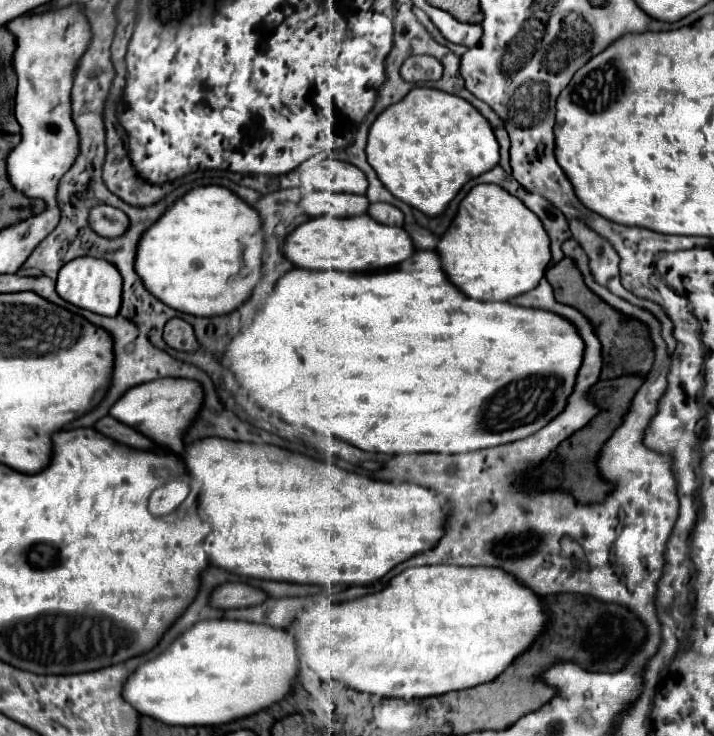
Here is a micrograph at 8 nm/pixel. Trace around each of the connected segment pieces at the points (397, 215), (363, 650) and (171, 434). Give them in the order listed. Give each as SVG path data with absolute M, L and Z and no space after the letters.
M386 202L370 204L368 214L370 214L372 218L376 218L378 222L388 224L388 226L402 226L402 224L404 224L404 214L402 214L396 206L386 204Z
M424 566L408 568L394 576L378 594L368 594L342 604L332 604L326 598L308 606L298 614L290 634L294 634L298 654L302 654L304 668L310 672L338 680L358 692L408 700L440 696L496 680L498 674L538 640L546 630L548 620L550 612L542 598L502 568Z
M160 378L154 382L146 382L146 386L136 386L128 390L112 408L110 416L120 422L134 426L138 432L152 438L156 444L166 446L168 450L182 454L184 452L184 434L194 422L204 402L204 388L196 380L186 378Z

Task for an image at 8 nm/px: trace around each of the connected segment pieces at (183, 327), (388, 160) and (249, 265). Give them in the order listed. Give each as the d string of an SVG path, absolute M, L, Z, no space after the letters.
M170 318L164 326L164 340L168 346L184 352L198 350L198 342L194 338L194 330L182 318Z
M416 86L412 88L402 102L388 106L370 126L368 134L368 162L376 170L378 178L384 186L402 202L412 208L422 210L428 216L438 216L446 210L450 200L458 194L458 190L470 180L480 176L482 172L492 170L500 160L500 146L492 132L490 122L464 98L436 90Z
M202 186L178 202L142 236L136 270L146 288L174 310L192 316L222 316L242 306L262 274L260 214L224 186Z

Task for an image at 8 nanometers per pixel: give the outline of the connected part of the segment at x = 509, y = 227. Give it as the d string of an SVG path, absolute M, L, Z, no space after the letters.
M478 184L474 186L468 196L460 202L460 210L446 230L446 234L440 238L438 254L442 258L442 268L448 274L450 282L458 286L466 296L474 300L512 300L542 280L546 266L550 264L550 238L542 226L542 222L536 218L532 210L528 210L522 200L516 196L510 196L504 188L496 184Z

